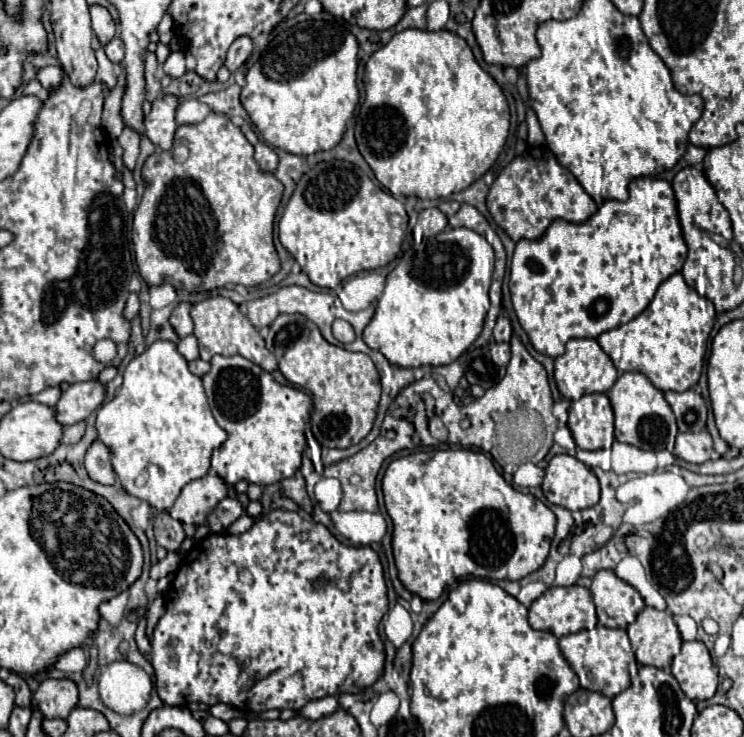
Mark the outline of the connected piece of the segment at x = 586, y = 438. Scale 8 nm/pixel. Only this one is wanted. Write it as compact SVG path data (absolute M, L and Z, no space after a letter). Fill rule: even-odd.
M603 393L583 395L571 403L567 421L579 449L609 449L613 443L613 409Z

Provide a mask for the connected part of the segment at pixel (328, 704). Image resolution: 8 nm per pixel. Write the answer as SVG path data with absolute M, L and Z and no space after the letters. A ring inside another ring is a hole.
M325 697L325 699L317 699L317 701L309 701L299 715L305 719L319 719L325 715L331 715L337 709L337 697Z

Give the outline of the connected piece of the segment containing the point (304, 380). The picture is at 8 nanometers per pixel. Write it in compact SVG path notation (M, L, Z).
M279 315L269 325L265 343L275 353L285 379L313 395L311 429L321 447L345 449L359 443L371 431L381 397L381 383L369 355L331 345L323 339L317 325L303 315Z

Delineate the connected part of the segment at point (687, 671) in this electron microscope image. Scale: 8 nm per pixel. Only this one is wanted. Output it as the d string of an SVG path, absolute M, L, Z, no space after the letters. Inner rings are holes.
M699 641L683 643L681 653L673 659L673 677L691 701L705 701L715 695L719 685L707 647Z

